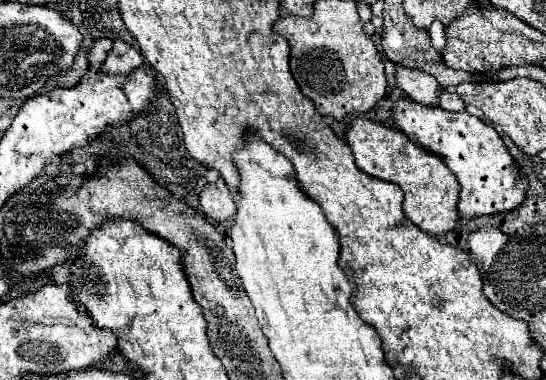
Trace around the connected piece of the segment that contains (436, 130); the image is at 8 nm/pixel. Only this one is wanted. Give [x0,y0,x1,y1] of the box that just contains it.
[392,97,528,217]

